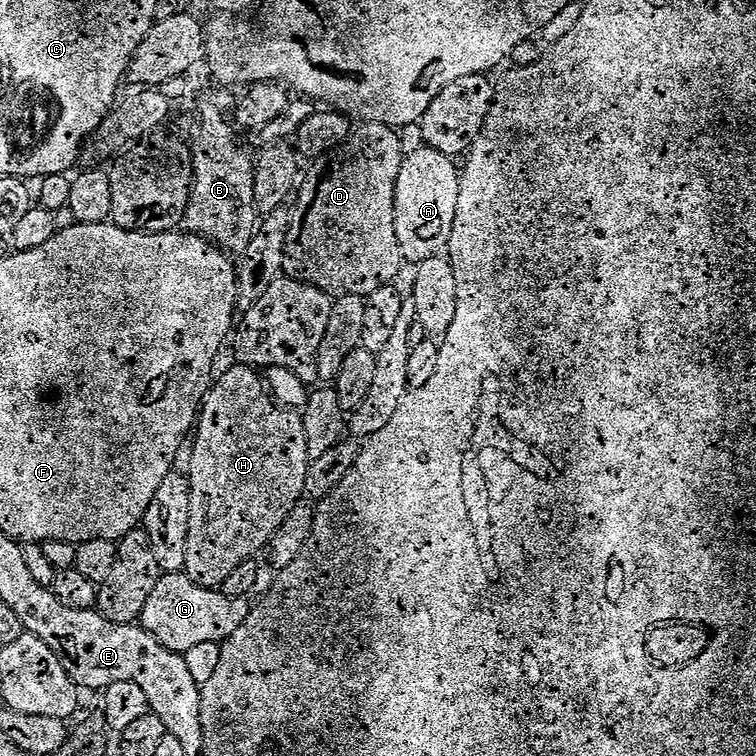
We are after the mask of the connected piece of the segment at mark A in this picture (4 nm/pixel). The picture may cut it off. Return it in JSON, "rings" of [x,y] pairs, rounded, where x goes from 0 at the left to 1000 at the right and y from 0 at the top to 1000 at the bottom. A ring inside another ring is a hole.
{"rings":[[[565,193],[536,205],[532,225],[526,225],[526,241],[521,246],[521,310],[536,345],[554,347],[581,339],[591,329],[593,316],[601,299],[601,283],[606,278],[606,251],[610,224],[597,206]]]}

